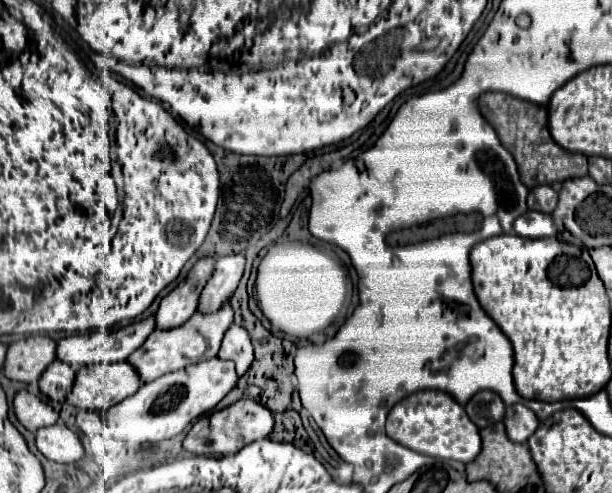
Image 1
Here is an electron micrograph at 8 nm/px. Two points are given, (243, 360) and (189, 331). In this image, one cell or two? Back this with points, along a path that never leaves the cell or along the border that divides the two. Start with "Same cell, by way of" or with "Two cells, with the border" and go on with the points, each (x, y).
Two cells, with the border (217, 357), (218, 352), (220, 351), (220, 346), (224, 334), (228, 331), (228, 328), (230, 328), (230, 326), (237, 321)

